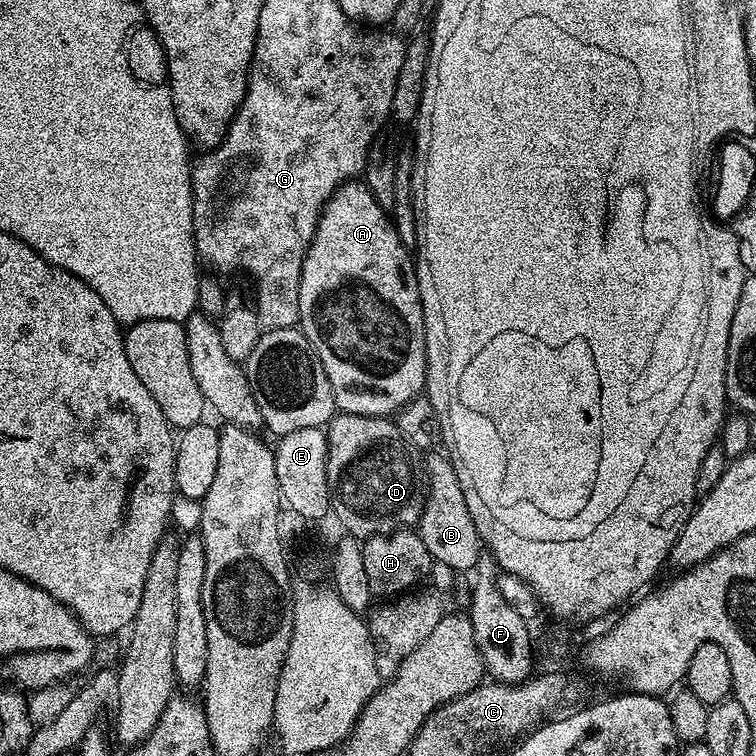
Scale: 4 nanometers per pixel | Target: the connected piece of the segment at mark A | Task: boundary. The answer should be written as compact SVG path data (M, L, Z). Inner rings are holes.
M349 182L340 185L336 189L336 193L324 204L324 210L320 213L320 221L316 223L316 233L302 262L298 310L300 311L298 327L304 333L304 337L312 343L316 357L320 359L326 370L326 378L330 378L336 407L340 412L388 418L399 412L400 408L406 406L415 396L421 395L425 391L428 359L424 349L424 311L420 301L420 283L416 277L414 256L398 238L395 223L390 219L389 213L375 201L374 194L364 182Z

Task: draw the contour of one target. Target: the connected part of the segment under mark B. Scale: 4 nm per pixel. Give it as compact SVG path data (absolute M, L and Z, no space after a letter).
M434 452L424 462L427 490L423 512L416 525L416 531L422 538L423 545L429 550L433 561L445 564L455 573L473 571L482 541L477 534L476 524L466 506L465 494L458 482L457 472L447 455Z

